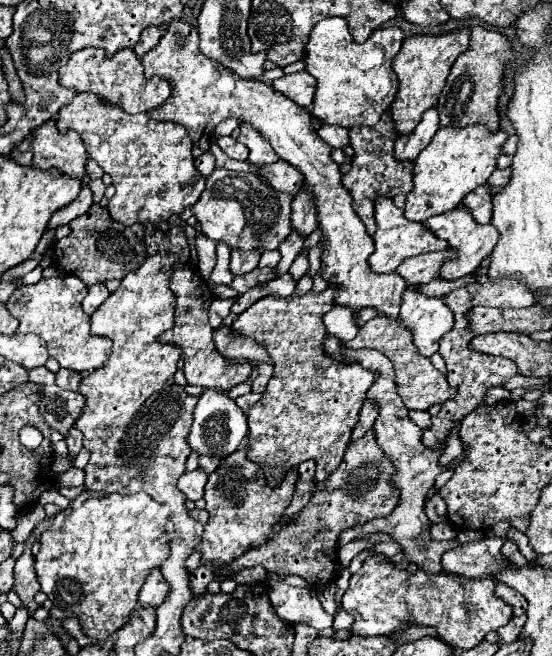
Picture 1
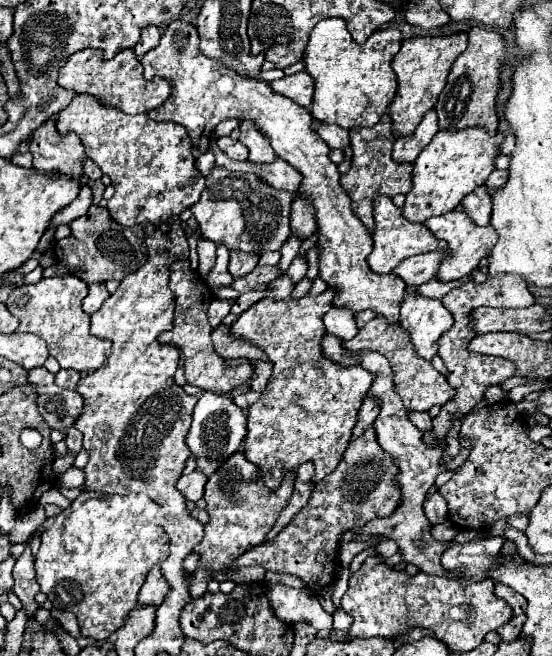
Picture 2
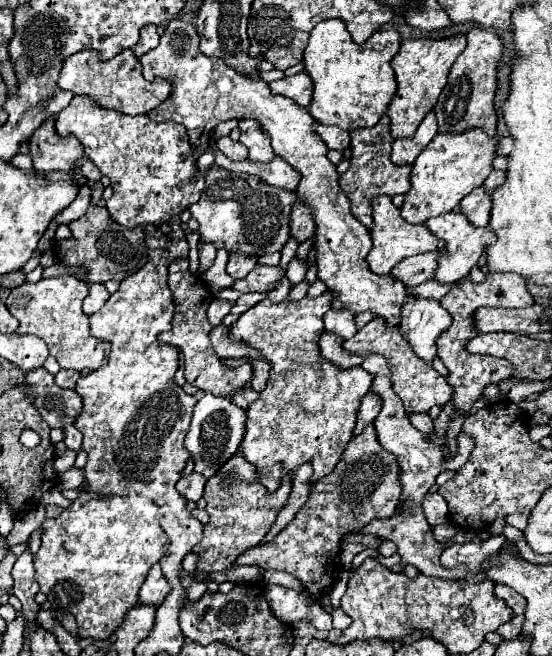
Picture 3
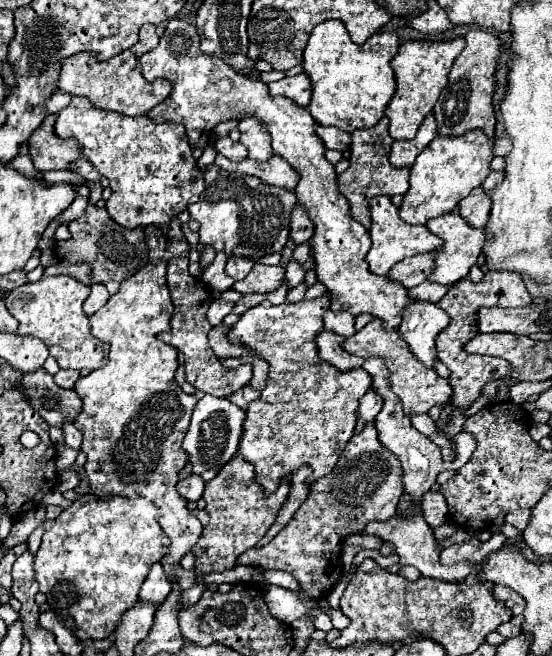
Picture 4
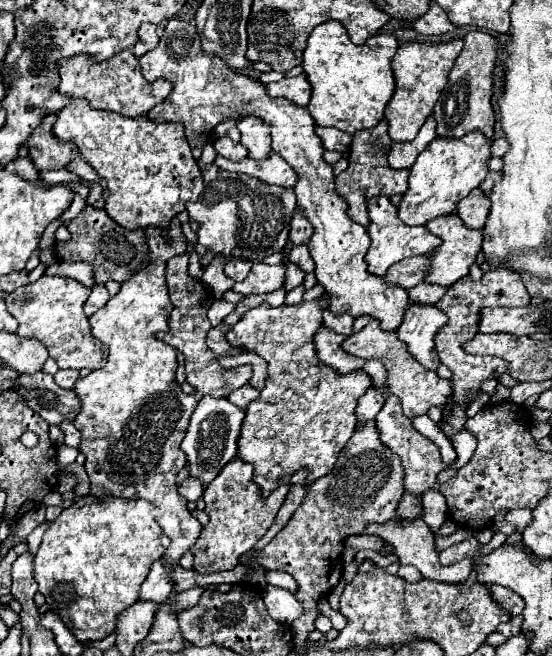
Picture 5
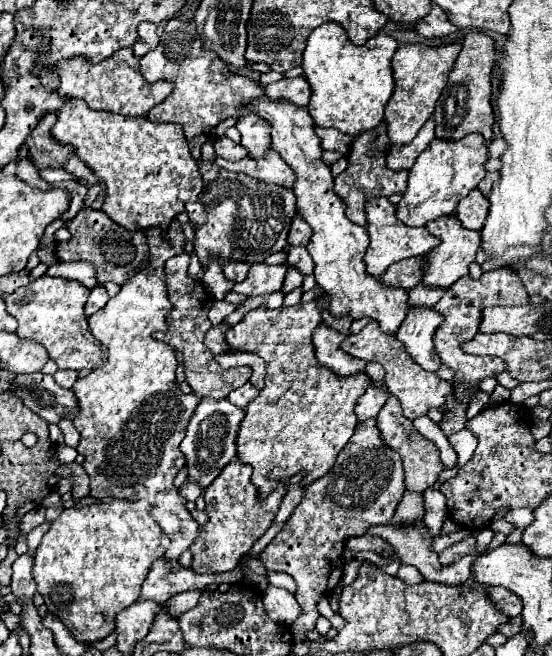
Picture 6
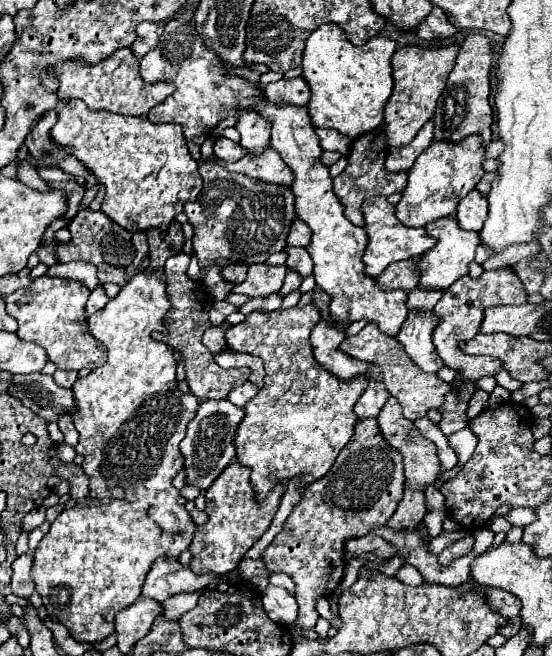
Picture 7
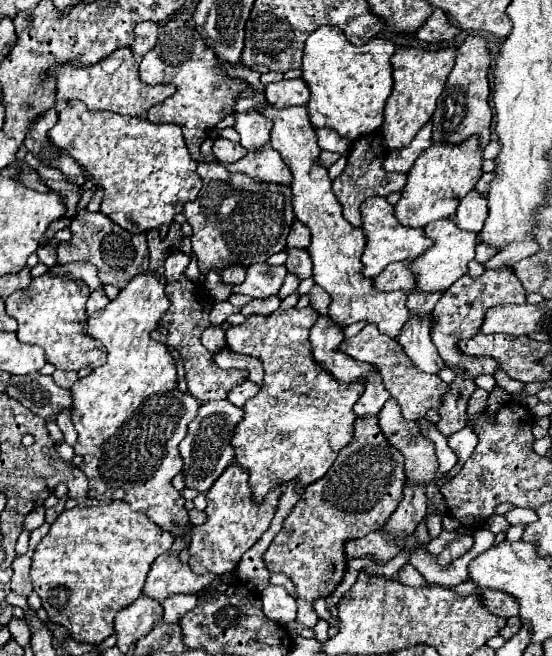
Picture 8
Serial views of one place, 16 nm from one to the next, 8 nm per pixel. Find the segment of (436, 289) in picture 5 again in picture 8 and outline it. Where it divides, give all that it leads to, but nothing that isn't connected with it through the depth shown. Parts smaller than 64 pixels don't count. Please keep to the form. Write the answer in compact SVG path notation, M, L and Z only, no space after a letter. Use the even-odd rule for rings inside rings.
M412 290L408 294L408 310L410 312L432 312L432 308L436 306L436 302L440 300L442 292L420 292L420 290Z

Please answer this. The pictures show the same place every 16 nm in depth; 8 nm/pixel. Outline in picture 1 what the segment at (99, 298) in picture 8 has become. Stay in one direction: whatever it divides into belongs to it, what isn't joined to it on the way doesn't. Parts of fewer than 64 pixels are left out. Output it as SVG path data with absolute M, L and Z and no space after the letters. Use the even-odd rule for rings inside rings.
M94 284L94 286L90 286L90 292L88 292L88 296L84 298L84 302L82 302L84 312L86 312L86 314L92 314L108 296L110 296L110 292L108 292L108 288L106 288L104 284Z

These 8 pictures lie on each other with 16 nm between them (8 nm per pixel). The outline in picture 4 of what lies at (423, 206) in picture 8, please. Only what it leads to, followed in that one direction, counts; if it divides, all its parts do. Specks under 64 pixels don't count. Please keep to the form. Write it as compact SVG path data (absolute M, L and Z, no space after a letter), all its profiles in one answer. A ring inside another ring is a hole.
M470 130L462 136L438 134L412 164L410 190L404 194L400 218L404 218L408 224L426 224L426 220L434 216L456 210L458 202L468 196L476 186L480 186L490 174L494 142L496 138L484 136L482 130Z

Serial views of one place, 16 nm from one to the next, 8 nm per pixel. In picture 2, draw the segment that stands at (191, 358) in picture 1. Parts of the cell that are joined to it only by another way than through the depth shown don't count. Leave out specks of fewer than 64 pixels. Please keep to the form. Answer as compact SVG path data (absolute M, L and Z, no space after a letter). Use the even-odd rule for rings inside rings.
M178 262L172 266L172 276L170 276L170 290L174 292L176 298L176 312L174 312L174 328L170 332L164 332L158 340L178 346L184 354L184 364L186 364L186 380L192 386L200 386L204 390L214 390L214 392L224 392L228 394L232 388L244 384L252 376L252 364L240 364L240 366L228 366L226 360L214 350L212 346L212 326L208 324L208 302L210 302L210 290L204 282L200 282L200 274L190 270L188 262Z

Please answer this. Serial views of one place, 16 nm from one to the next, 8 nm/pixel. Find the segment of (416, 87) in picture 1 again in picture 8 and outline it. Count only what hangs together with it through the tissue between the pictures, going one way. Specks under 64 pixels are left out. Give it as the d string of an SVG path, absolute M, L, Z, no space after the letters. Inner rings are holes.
M414 46L398 48L392 56L394 68L394 90L386 102L384 112L384 144L388 148L404 148L412 142L416 132L432 118L436 100L446 86L446 78L454 66L456 46L438 48L438 50L420 50Z

